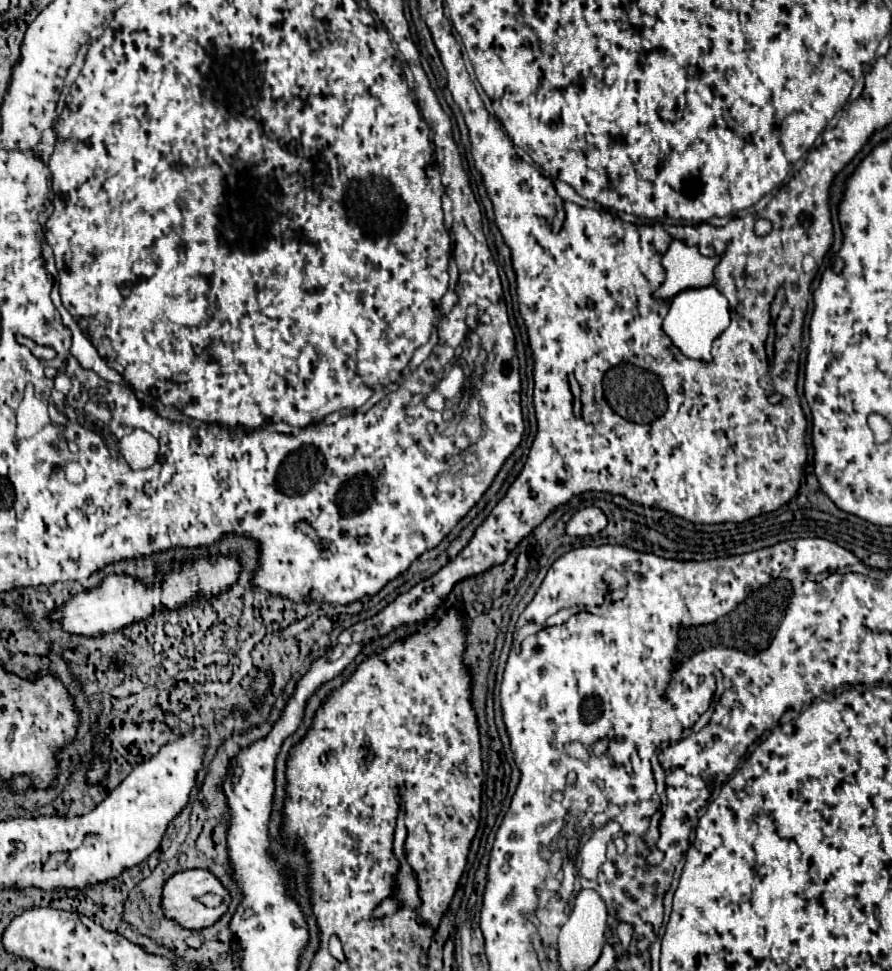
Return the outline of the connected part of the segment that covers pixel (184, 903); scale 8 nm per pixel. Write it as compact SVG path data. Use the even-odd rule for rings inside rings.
M186 870L182 874L174 874L174 878L170 878L170 882L166 882L164 886L164 898L162 898L162 908L166 910L166 916L168 918L174 918L180 922L180 926L186 926L188 930L202 930L202 928L208 928L212 926L214 922L218 922L228 906L216 906L216 908L210 908L210 906L204 906L200 902L200 898L204 894L218 894L226 900L230 900L230 892L222 886L222 882L210 872L210 870Z

